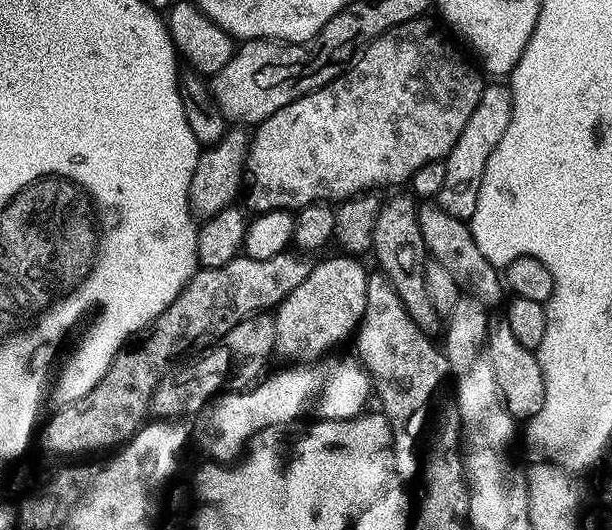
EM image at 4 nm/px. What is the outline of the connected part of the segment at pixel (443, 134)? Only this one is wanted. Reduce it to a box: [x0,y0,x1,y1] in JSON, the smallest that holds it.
[243,17,487,212]

